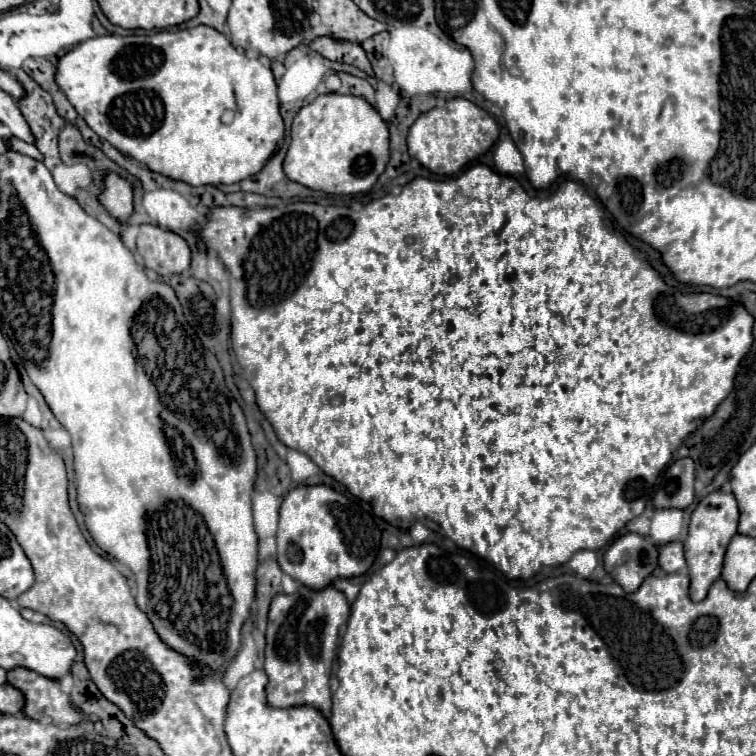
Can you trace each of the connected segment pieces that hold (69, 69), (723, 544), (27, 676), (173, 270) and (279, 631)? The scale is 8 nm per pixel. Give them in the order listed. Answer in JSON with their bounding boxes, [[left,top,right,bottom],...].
[[55,26,285,186],[685,490,739,602],[7,668,81,726],[137,224,191,276],[265,586,349,718]]

